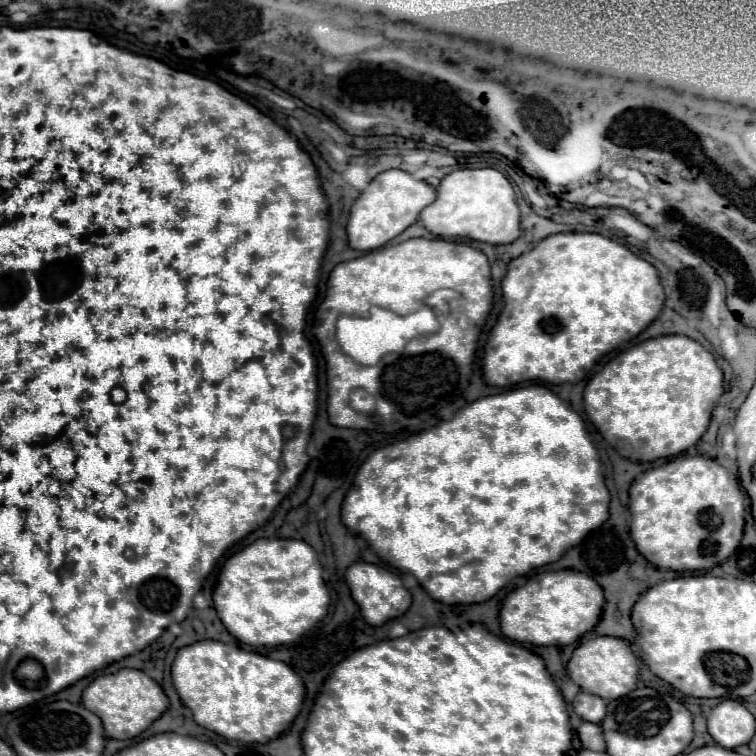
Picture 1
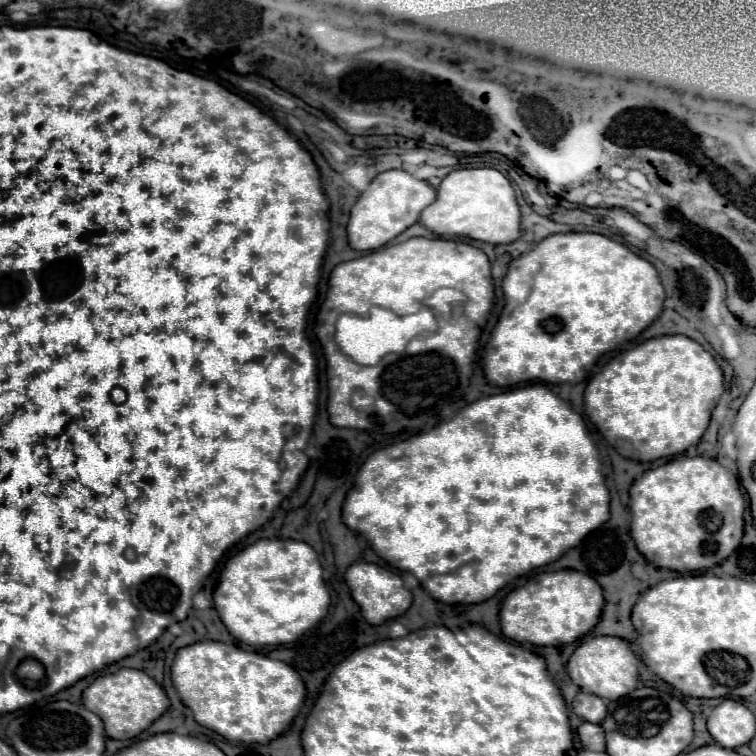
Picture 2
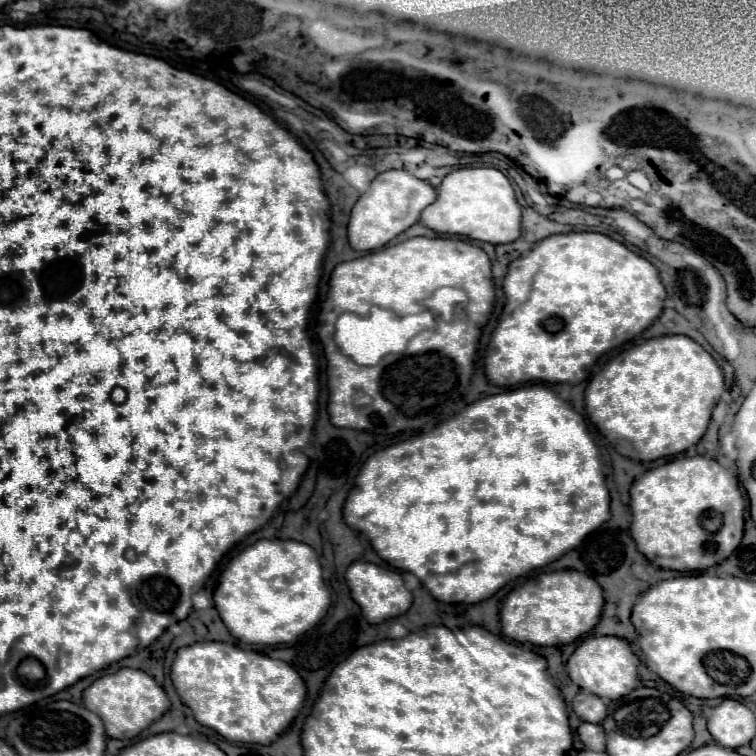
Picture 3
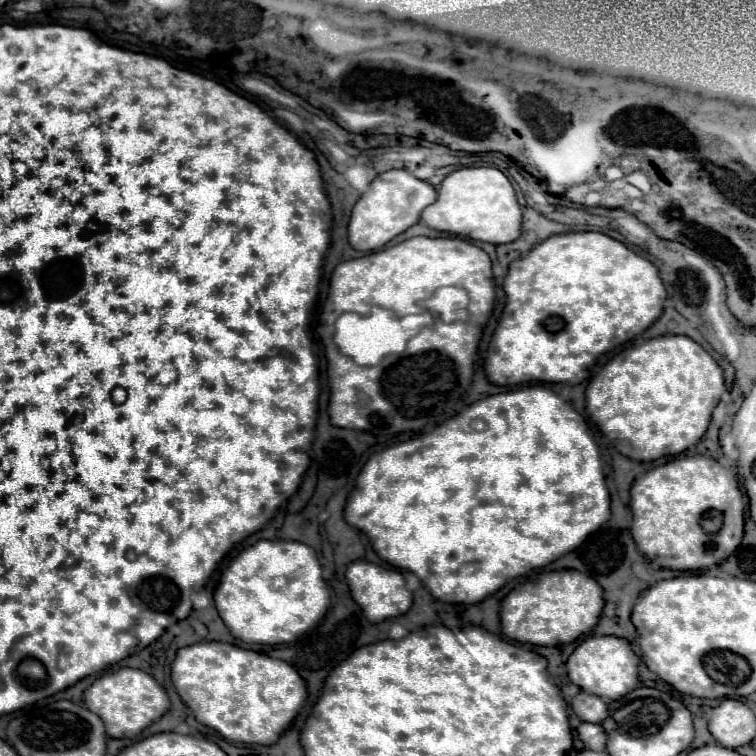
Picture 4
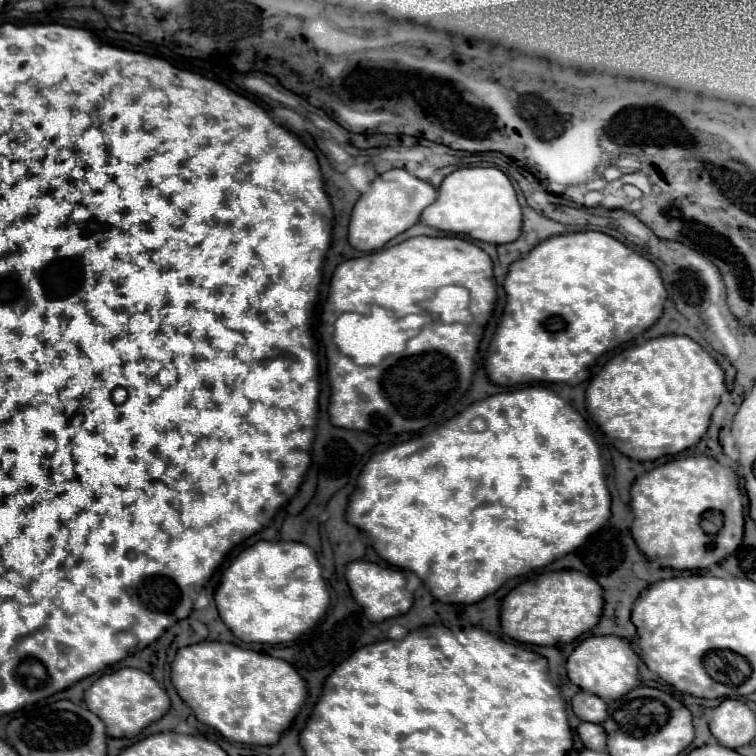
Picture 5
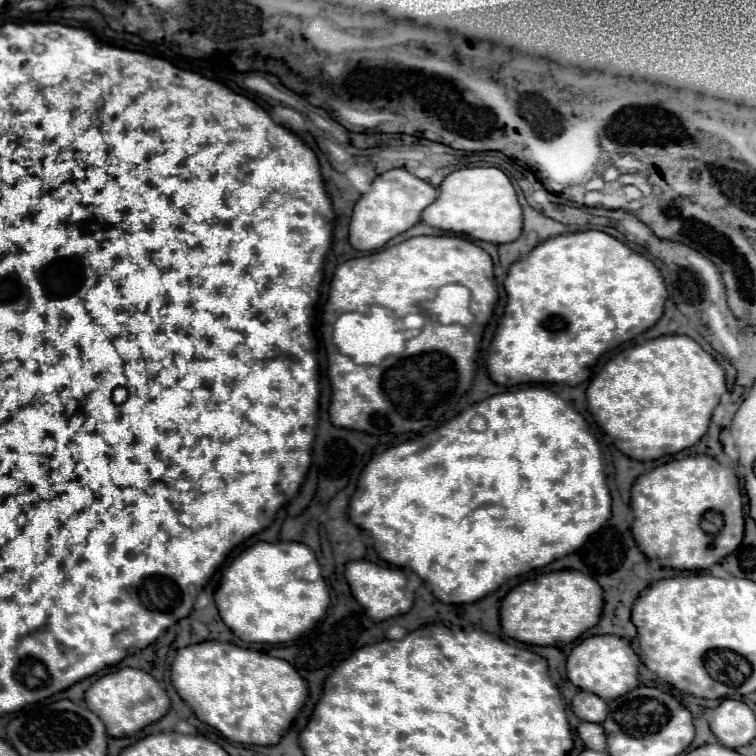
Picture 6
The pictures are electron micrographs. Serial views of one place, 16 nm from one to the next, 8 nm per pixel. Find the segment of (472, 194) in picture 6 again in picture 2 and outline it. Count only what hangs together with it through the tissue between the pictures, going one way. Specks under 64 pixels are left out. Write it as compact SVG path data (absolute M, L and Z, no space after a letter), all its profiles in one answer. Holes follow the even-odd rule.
M460 168L438 186L438 198L420 214L420 222L440 236L466 236L490 244L510 244L520 236L520 206L508 178L496 168Z

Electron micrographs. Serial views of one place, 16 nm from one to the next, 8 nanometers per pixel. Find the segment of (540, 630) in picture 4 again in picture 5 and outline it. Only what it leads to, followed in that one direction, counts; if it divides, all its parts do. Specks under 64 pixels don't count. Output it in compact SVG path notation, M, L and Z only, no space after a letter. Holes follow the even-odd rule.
M578 570L546 572L538 580L524 582L502 600L502 632L518 642L536 646L560 646L578 640L600 620L604 600L602 588L590 576Z

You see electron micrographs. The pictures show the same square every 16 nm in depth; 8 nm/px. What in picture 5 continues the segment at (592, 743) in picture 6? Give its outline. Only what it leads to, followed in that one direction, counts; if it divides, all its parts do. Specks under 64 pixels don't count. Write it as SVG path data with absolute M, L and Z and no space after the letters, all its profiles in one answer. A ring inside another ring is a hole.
M582 722L578 726L578 736L584 742L586 748L596 750L596 752L604 752L606 750L606 732L602 728L602 724L592 724L592 722Z

